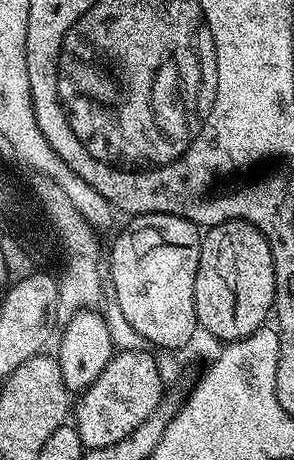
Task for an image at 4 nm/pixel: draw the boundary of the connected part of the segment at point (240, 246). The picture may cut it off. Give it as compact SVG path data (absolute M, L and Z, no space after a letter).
M224 218L203 233L194 282L196 322L220 342L241 340L265 327L272 311L276 271L268 239L244 218Z

